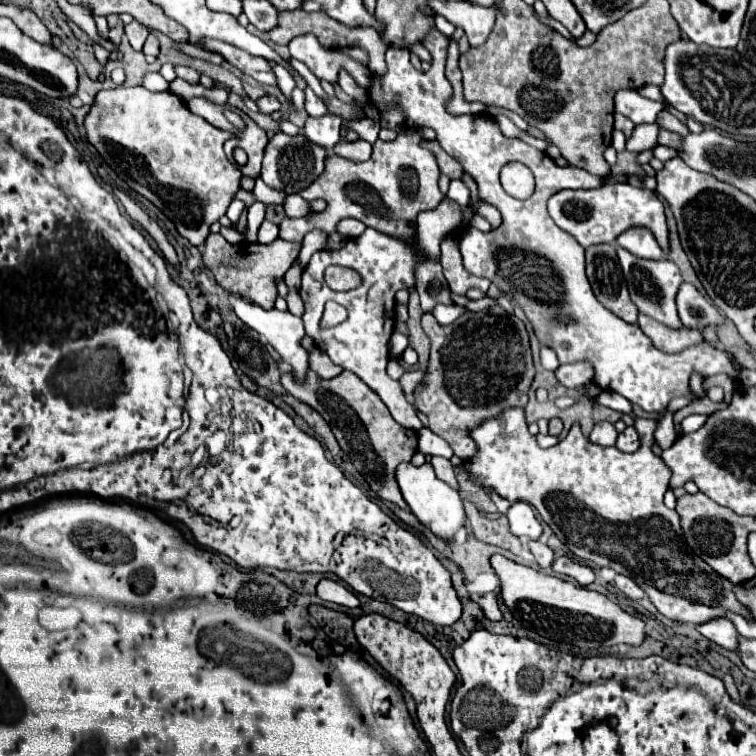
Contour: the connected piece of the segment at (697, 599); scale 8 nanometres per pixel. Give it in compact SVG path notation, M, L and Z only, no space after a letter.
M506 409L500 417L492 419L492 421L484 421L478 429L470 431L472 439L474 439L476 445L478 445L478 453L476 453L476 457L472 457L472 459L468 461L466 467L468 467L468 471L472 473L472 481L474 481L474 483L478 483L478 485L482 485L482 487L494 487L494 489L496 489L502 497L506 497L510 503L514 503L514 501L526 501L526 503L534 505L534 507L538 509L540 517L550 525L550 529L554 531L554 535L556 535L576 557L580 557L580 559L592 563L592 565L598 565L598 567L610 567L610 569L614 569L616 573L634 579L634 581L640 585L640 589L644 589L644 593L650 597L650 601L654 603L654 607L656 607L662 615L666 615L668 619L680 621L680 623L690 623L690 625L698 627L698 625L702 625L704 621L710 621L712 617L726 617L726 613L744 613L744 617L748 617L748 619L752 621L752 619L754 619L752 613L748 613L748 609L744 609L744 605L740 605L740 601L736 601L736 593L732 593L732 589L734 589L736 585L734 585L732 581L720 577L716 571L712 571L712 567L708 567L708 565L686 545L684 535L682 535L682 529L680 529L678 513L666 509L666 505L662 503L662 501L664 501L664 493L668 491L668 481L670 481L670 477L672 477L672 471L668 469L668 465L664 465L664 461L660 461L660 457L656 457L656 455L652 453L652 445L654 445L652 433L654 433L654 427L656 427L656 421L654 421L654 419L636 419L636 431L638 431L638 435L640 435L640 447L638 447L638 451L634 451L634 453L630 453L630 455L618 451L616 446L602 447L592 443L582 434L578 424L574 424L571 427L568 435L566 435L562 441L558 441L558 445L548 447L548 449L542 449L542 447L538 447L536 437L528 433L528 424L526 419L524 419L524 409Z

